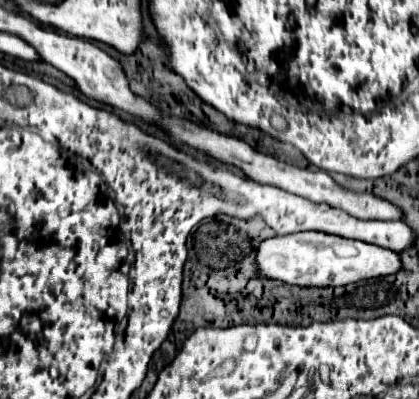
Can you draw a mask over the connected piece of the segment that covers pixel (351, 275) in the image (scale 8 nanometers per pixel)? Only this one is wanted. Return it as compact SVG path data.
M297 232L261 242L257 248L257 268L261 278L275 278L287 284L345 286L365 278L395 274L401 268L401 260L395 252L365 244L361 240L345 240L325 232Z

